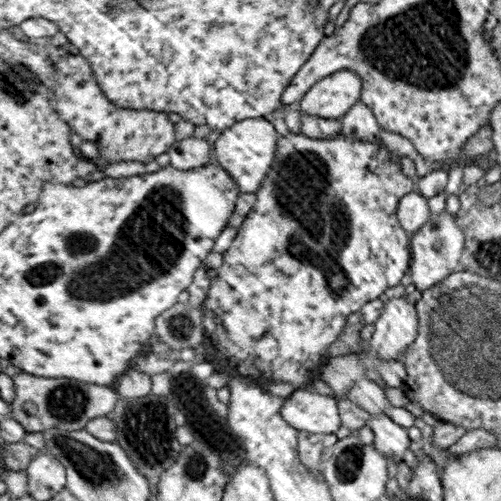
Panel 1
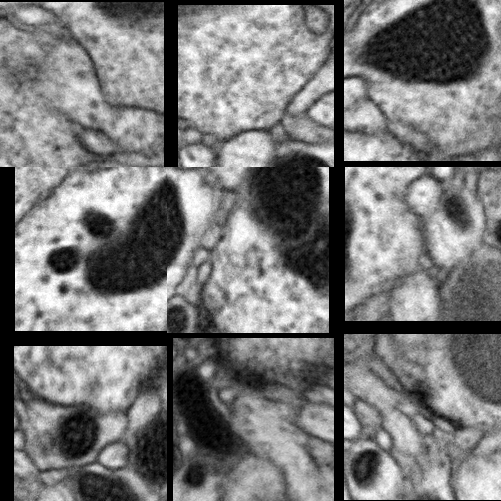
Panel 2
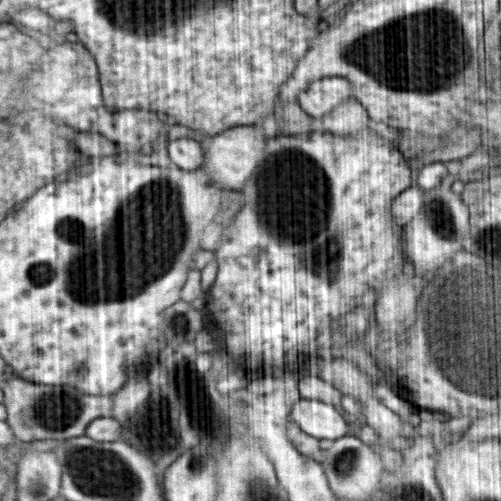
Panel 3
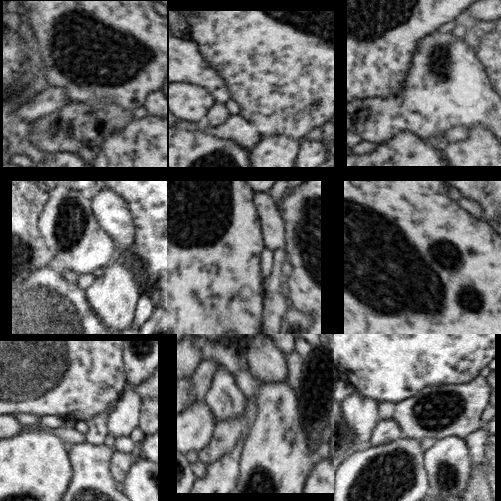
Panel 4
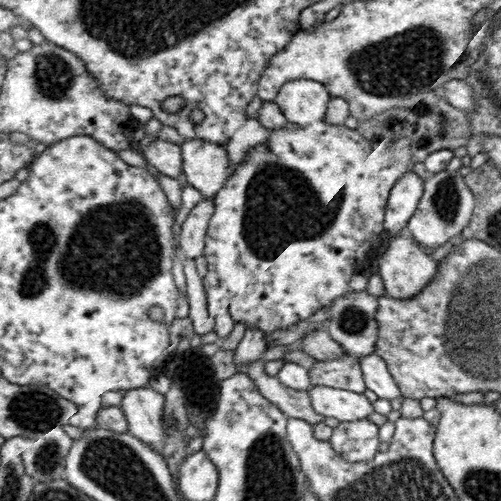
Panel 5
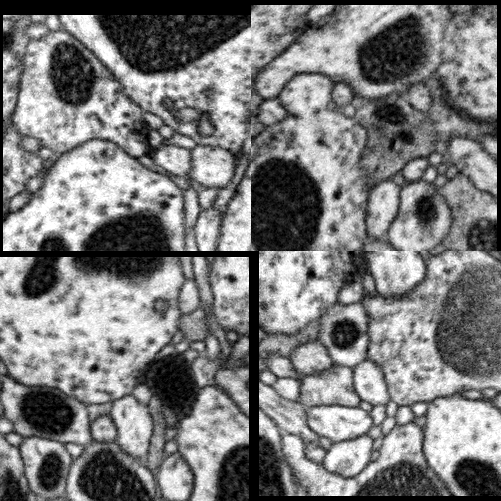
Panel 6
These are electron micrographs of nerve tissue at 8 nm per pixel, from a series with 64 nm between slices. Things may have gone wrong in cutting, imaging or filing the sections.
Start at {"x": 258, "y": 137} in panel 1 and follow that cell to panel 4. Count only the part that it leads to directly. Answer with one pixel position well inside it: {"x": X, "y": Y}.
{"x": 273, "y": 159}

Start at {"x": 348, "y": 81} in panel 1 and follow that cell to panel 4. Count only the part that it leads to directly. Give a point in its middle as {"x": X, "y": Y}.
{"x": 188, "y": 102}

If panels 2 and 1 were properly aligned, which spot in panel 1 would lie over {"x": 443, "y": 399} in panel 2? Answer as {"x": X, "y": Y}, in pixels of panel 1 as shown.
{"x": 422, "y": 394}

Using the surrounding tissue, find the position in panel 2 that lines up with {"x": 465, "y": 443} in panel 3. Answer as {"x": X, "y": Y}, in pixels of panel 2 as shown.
{"x": 479, "y": 451}

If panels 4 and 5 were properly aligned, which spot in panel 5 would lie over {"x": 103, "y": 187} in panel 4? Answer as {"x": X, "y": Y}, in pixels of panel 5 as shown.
{"x": 418, "y": 173}

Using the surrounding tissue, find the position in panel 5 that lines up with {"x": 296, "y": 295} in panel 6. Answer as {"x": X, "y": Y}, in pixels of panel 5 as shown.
{"x": 297, "y": 283}

